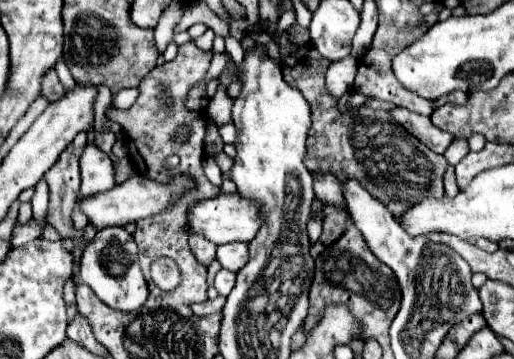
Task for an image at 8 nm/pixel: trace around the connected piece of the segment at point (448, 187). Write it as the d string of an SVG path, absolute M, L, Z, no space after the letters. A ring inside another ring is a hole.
M449 166L449 168L445 170L443 181L445 192L447 192L449 196L455 196L459 188L457 188L457 184L455 184L455 174L453 174L453 166Z

